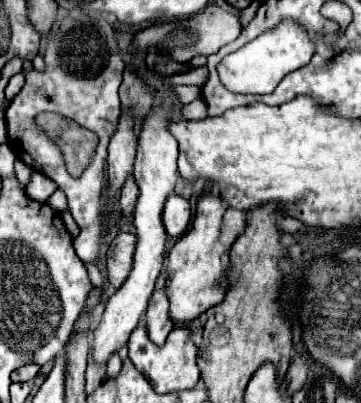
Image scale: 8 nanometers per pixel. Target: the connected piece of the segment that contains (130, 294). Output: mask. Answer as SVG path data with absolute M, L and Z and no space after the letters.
M162 99L160 105L154 105L152 111L146 115L142 123L142 131L138 137L138 149L136 149L136 161L134 161L134 177L140 187L140 197L136 203L134 211L134 227L138 235L138 245L134 253L134 267L132 273L128 275L128 281L108 299L108 305L104 309L102 321L98 323L94 331L94 359L98 363L106 363L108 357L118 351L122 345L126 345L130 333L136 329L140 317L146 313L150 295L154 291L156 279L162 271L162 261L164 261L164 245L166 245L166 229L162 225L162 207L166 203L166 197L174 191L178 169L176 169L176 159L178 159L178 143L168 131L170 123L170 113L172 113L172 103Z

